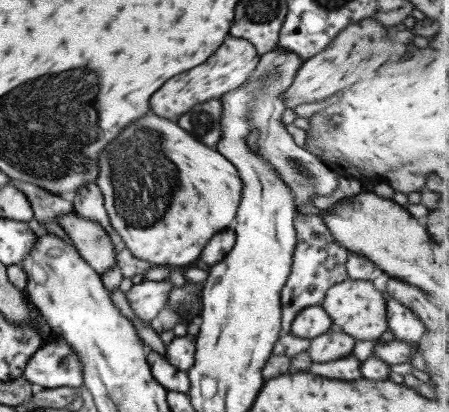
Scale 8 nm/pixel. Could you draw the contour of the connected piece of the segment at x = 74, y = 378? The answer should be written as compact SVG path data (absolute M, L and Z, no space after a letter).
M64 339L40 346L26 361L21 376L36 390L83 385L80 359Z

